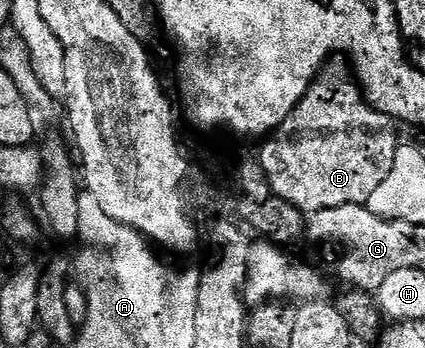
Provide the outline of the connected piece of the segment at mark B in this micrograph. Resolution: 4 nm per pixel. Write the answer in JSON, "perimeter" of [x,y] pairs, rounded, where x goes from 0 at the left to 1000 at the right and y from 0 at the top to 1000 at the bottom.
{"perimeter":[[[772,172],[762,178],[758,201],[713,284],[689,310],[685,330],[616,411],[619,434],[605,466],[619,483],[619,503],[628,509],[640,560],[708,606],[849,592],[864,583],[878,552],[887,552],[887,540],[896,540],[896,517],[906,517],[906,506],[915,506],[925,483],[929,440],[944,417],[929,371],[934,362],[920,336],[878,313],[861,293],[819,181],[807,172]]]}

